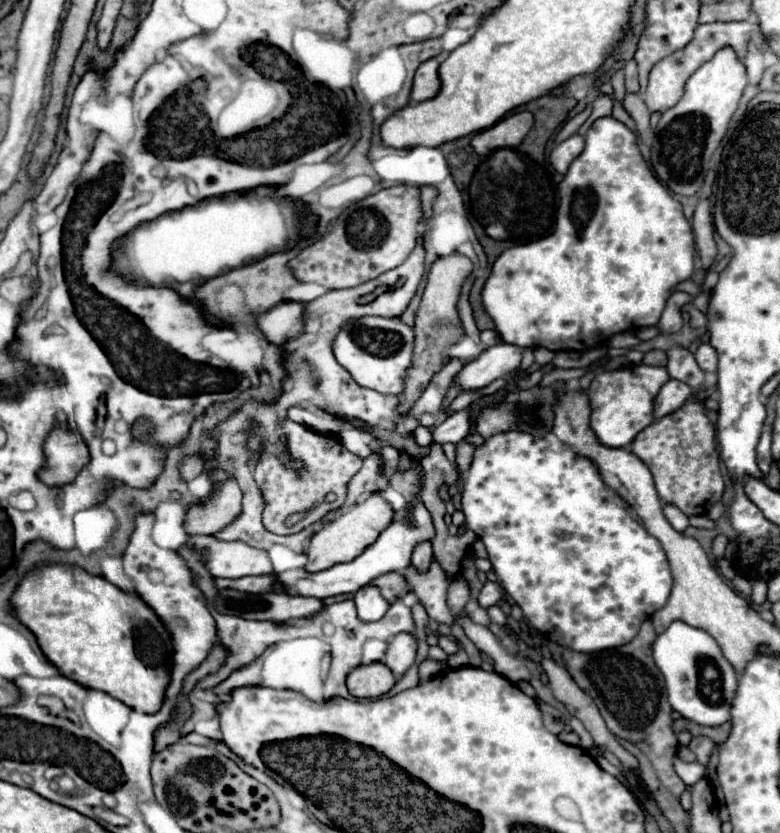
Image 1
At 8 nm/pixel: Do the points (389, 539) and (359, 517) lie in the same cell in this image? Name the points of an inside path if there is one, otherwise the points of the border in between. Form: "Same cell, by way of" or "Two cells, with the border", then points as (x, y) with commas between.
Two cells, with the border (333, 566), (354, 560), (368, 546), (371, 546), (385, 530)

